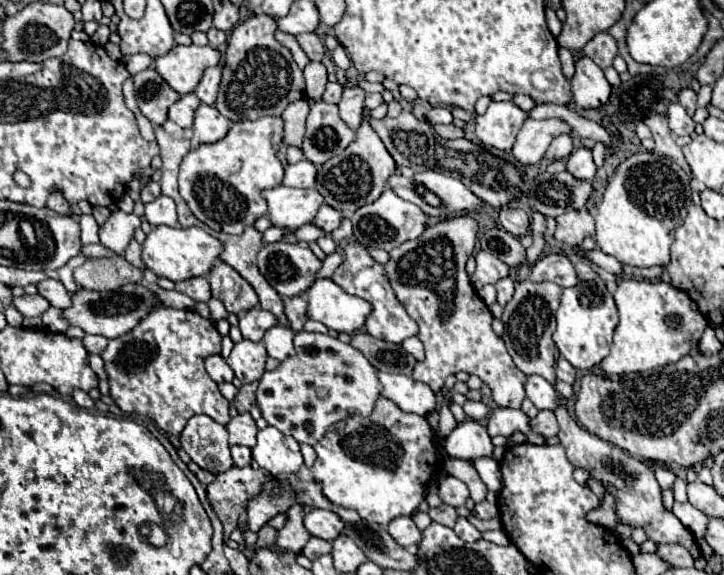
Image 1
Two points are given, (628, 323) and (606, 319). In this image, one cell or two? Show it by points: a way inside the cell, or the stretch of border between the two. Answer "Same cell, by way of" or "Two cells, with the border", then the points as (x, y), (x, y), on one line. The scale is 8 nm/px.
Two cells, with the border (599, 368), (600, 363), (609, 355), (612, 346), (614, 331), (617, 327), (617, 324), (619, 323), (618, 310), (615, 304), (614, 295)

